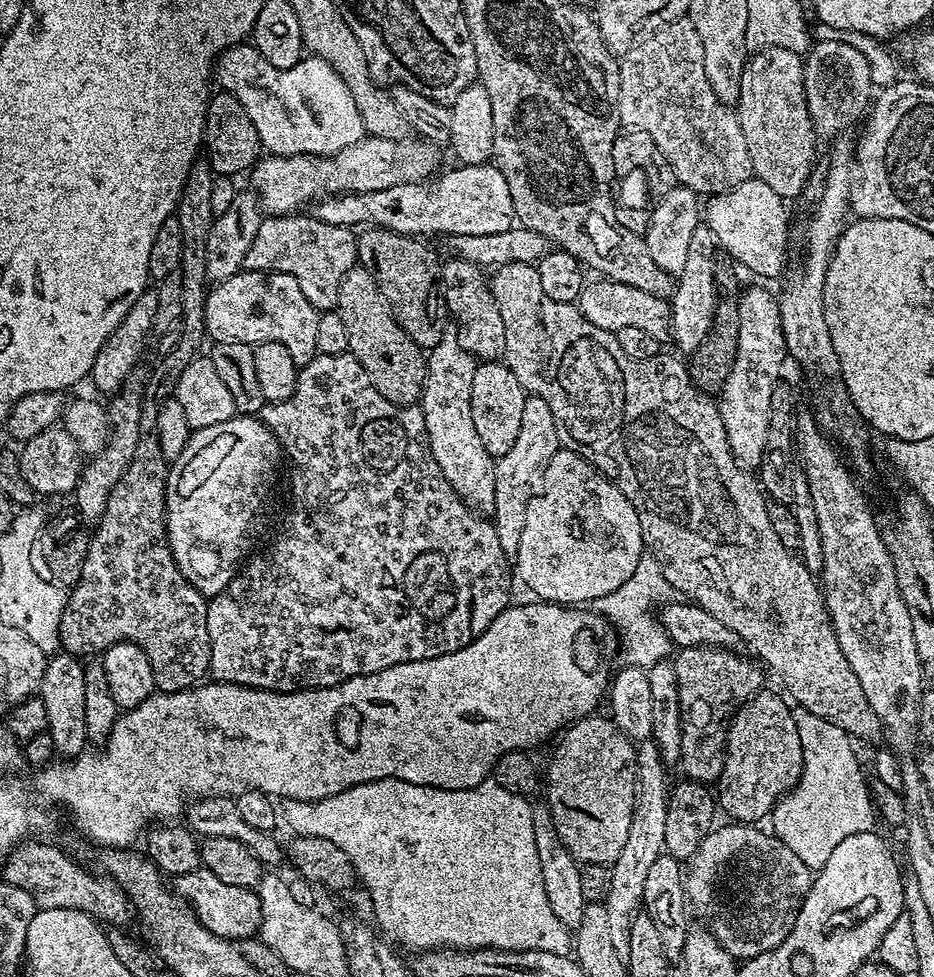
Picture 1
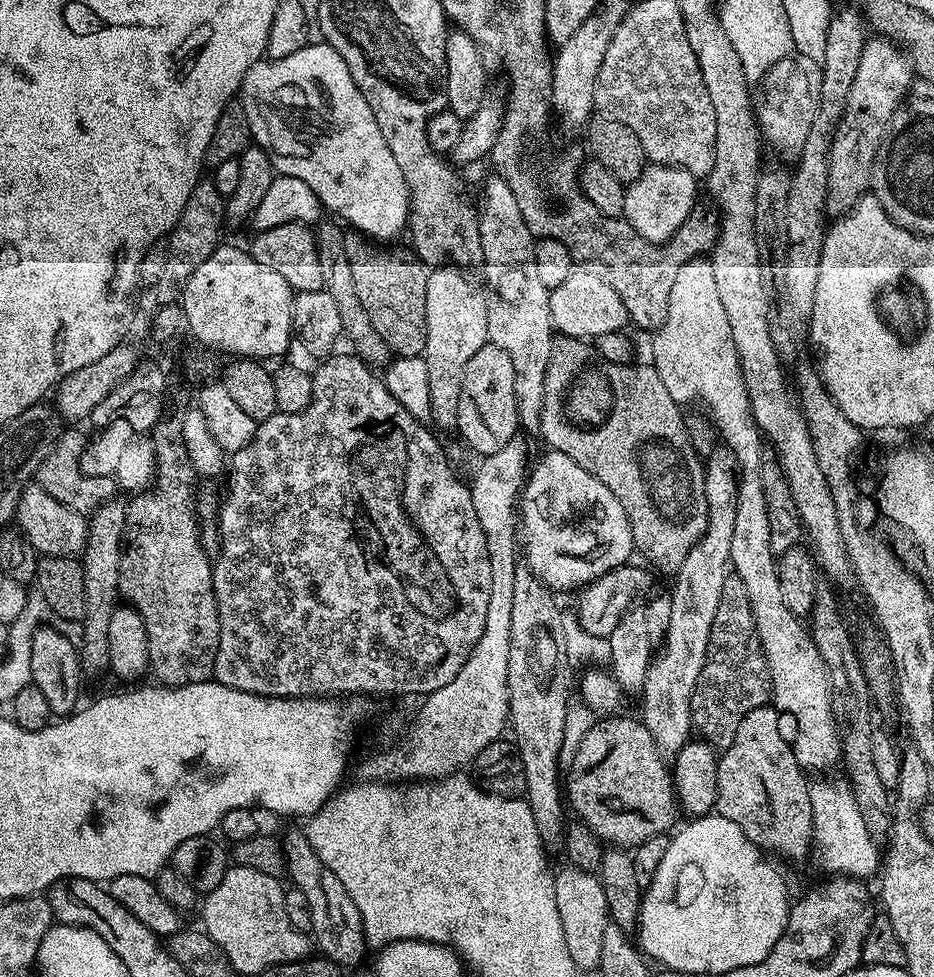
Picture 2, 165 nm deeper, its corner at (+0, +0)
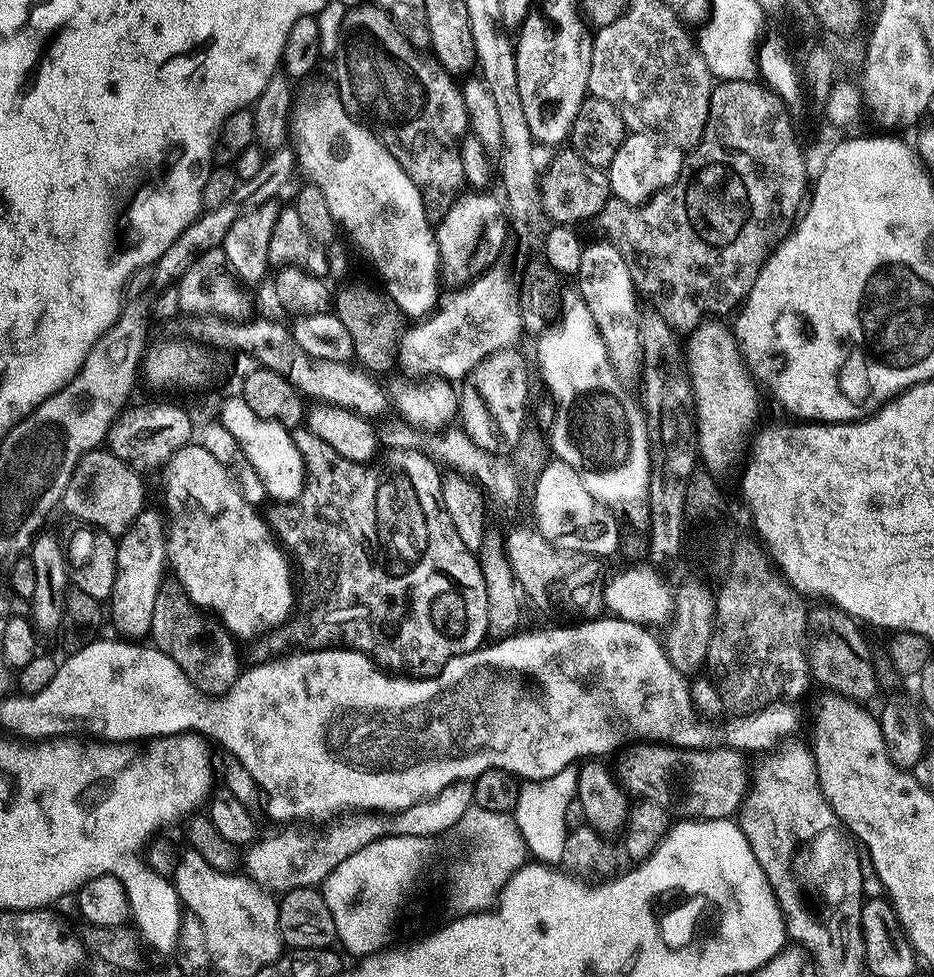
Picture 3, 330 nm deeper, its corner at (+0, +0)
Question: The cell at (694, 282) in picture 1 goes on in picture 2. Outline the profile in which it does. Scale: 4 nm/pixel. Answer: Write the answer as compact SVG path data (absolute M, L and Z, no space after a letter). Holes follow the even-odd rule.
M697 258L686 262L686 266L682 266L682 270L678 270L674 286L670 289L670 310L668 311L668 317L662 327L656 329L654 335L651 337L652 340L652 360L650 360L651 367L655 368L658 378L662 378L662 386L666 386L666 390L670 393L670 398L674 398L674 402L681 406L700 406L696 404L704 404L703 411L706 413L709 420L712 421L715 431L718 433L719 439L722 441L723 447L727 451L732 453L733 461L739 469L738 472L738 499L736 501L736 513L734 514L734 534L730 538L730 568L737 578L740 579L742 584L746 586L746 592L750 598L750 608L754 614L754 622L756 623L756 633L760 639L760 645L764 651L764 657L768 663L768 669L770 670L770 678L772 679L772 699L771 703L775 705L777 709L785 717L792 716L792 720L796 723L796 733L791 733L790 743L792 745L792 753L796 756L796 760L800 763L800 767L804 769L805 773L813 774L812 772L820 772L816 774L824 774L827 768L832 768L841 763L842 760L842 733L836 722L836 715L832 709L832 687L828 681L828 671L826 670L826 662L822 662L822 654L818 654L818 646L814 646L812 641L812 633L807 627L804 628L802 625L801 617L796 616L790 610L790 606L786 606L786 598L782 594L782 586L778 582L778 570L776 569L778 563L777 553L772 551L770 546L770 514L766 510L766 494L762 490L762 478L760 477L760 465L764 463L766 459L766 444L762 439L759 428L756 427L756 419L752 413L752 407L750 406L750 398L748 397L748 391L746 390L746 382L744 381L744 375L740 369L740 363L738 362L738 350L734 350L734 338L730 334L730 322L726 318L726 309L722 306L722 301L718 295L718 289L716 280L714 279L714 266L712 265L711 259L708 258Z

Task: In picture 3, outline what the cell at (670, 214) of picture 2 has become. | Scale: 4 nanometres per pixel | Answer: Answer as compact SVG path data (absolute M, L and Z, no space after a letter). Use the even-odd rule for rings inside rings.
M647 130L629 131L622 146L618 146L618 154L614 154L606 169L612 196L627 204L647 204L652 197L669 188L675 180L681 179L680 171L684 165L684 157L685 153L677 144L657 138Z

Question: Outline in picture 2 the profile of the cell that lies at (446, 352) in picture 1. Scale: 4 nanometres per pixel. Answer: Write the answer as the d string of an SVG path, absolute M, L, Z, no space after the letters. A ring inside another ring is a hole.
M436 266L428 273L426 282L426 346L422 353L429 378L431 419L444 428L455 429L458 418L458 398L462 394L462 378L466 378L466 366L488 339L488 302L485 293L464 276L460 266Z

